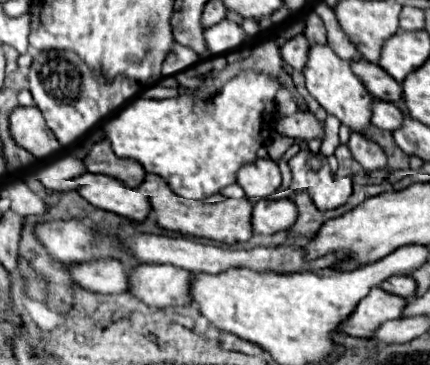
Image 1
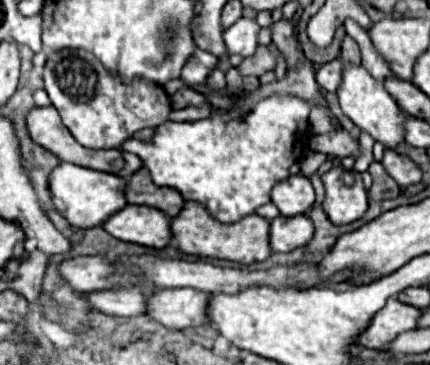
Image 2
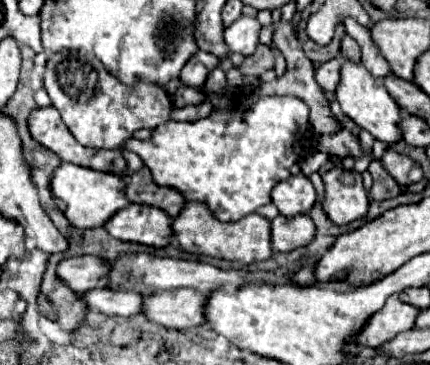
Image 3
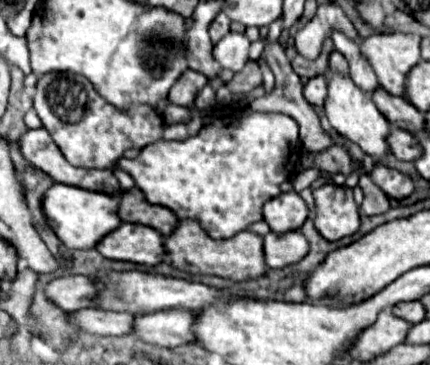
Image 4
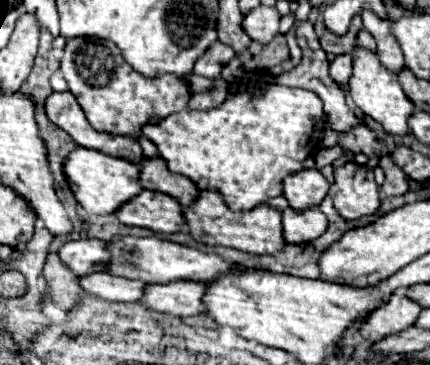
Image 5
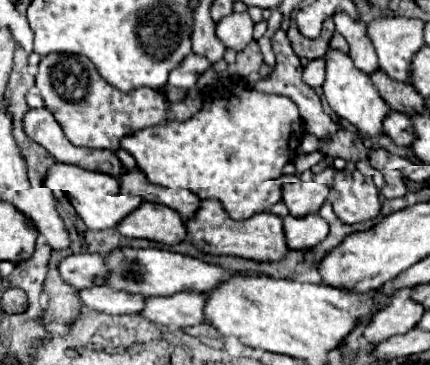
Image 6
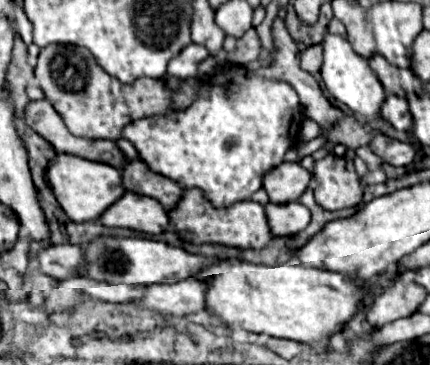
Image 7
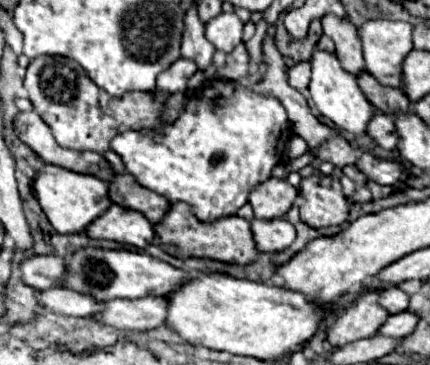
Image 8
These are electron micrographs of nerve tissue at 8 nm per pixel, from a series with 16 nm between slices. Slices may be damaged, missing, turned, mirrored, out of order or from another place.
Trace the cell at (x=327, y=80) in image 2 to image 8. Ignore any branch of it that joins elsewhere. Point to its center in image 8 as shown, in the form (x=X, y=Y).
(x=299, y=76)

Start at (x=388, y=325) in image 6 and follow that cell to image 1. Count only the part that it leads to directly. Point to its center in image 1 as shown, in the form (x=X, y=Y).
(x=379, y=307)

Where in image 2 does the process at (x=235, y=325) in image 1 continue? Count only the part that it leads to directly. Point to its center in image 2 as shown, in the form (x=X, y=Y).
(x=310, y=331)

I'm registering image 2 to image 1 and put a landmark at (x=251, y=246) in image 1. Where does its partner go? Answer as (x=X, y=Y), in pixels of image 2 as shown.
(x=269, y=265)

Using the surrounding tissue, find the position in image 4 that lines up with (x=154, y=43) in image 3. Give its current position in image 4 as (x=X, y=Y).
(x=142, y=62)

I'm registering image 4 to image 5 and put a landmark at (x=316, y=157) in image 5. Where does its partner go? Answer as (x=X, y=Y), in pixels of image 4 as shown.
(x=294, y=180)

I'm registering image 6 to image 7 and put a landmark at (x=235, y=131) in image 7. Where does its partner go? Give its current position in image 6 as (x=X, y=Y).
(x=235, y=143)

